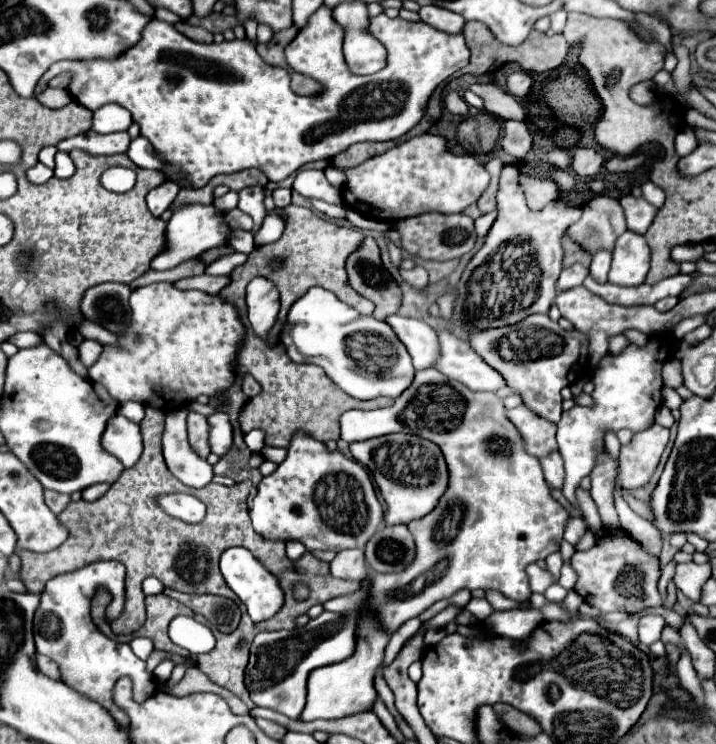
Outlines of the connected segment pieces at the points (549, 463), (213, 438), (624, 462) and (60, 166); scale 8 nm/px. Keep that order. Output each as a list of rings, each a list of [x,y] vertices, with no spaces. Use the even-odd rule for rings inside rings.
[[[553,451],[553,453],[545,455],[541,459],[541,467],[543,467],[545,481],[549,483],[549,487],[561,489],[563,487],[563,459],[561,459],[559,451]]]
[[[217,411],[207,417],[209,423],[209,445],[211,453],[215,455],[225,455],[233,443],[233,429],[229,423],[229,417],[223,411]]]
[[[655,423],[651,429],[635,433],[633,441],[621,447],[619,465],[621,465],[623,489],[635,489],[649,481],[667,441],[669,441],[669,429]]]
[[[57,153],[55,155],[55,169],[53,169],[53,173],[59,179],[67,179],[67,177],[71,177],[75,173],[75,165],[73,165],[73,161],[71,161],[71,157],[67,153]]]

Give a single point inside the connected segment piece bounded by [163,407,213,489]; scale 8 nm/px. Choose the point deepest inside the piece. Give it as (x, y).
(188, 467)

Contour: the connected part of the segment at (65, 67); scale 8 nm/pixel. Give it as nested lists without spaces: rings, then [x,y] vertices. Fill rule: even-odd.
[[[319,7],[319,9],[309,17],[307,25],[305,25],[303,29],[299,29],[297,37],[285,47],[285,59],[287,59],[287,65],[289,65],[293,71],[303,73],[303,75],[313,77],[315,81],[323,83],[325,93],[323,93],[323,95],[317,95],[317,97],[299,97],[299,95],[295,95],[295,93],[291,91],[291,87],[289,87],[289,71],[287,71],[287,69],[281,69],[281,67],[269,67],[263,59],[259,59],[259,55],[257,55],[257,51],[255,51],[255,43],[249,41],[247,37],[245,37],[245,39],[223,41],[221,45],[217,45],[217,43],[209,43],[209,45],[207,45],[207,43],[195,43],[195,41],[191,41],[189,37],[185,37],[185,35],[181,35],[179,31],[175,31],[173,25],[169,25],[169,23],[165,23],[165,21],[159,21],[159,19],[151,19],[151,21],[145,25],[145,29],[143,29],[141,39],[139,39],[133,47],[129,47],[125,53],[121,53],[119,57],[113,57],[113,59],[89,59],[89,61],[57,61],[57,63],[53,63],[53,65],[47,69],[46,73],[44,73],[43,77],[39,79],[39,83],[37,83],[37,87],[35,87],[35,97],[45,91],[47,83],[55,77],[55,75],[59,75],[59,73],[63,73],[63,71],[71,71],[71,73],[73,73],[73,79],[71,79],[71,95],[73,95],[73,99],[75,99],[77,103],[81,103],[83,107],[91,109],[91,111],[95,111],[97,107],[103,107],[103,105],[107,105],[107,103],[117,103],[117,105],[129,109],[131,115],[133,115],[133,121],[141,127],[141,135],[147,137],[147,139],[151,141],[151,145],[157,149],[157,155],[159,155],[161,159],[165,159],[165,161],[163,161],[163,163],[165,163],[163,173],[165,173],[167,177],[169,177],[171,173],[181,173],[181,175],[183,175],[183,179],[177,181],[179,187],[191,187],[191,189],[195,187],[195,189],[197,189],[197,187],[207,185],[207,181],[209,181],[213,175],[243,171],[243,169],[249,169],[249,167],[261,169],[261,171],[267,175],[269,181],[281,181],[281,179],[285,179],[287,175],[295,173],[301,165],[305,165],[305,163],[309,163],[309,161],[319,161],[319,159],[333,159],[335,155],[339,155],[339,153],[343,153],[345,149],[349,149],[353,143],[399,139],[401,135],[405,135],[411,127],[415,127],[415,125],[419,123],[419,119],[423,117],[425,107],[427,107],[427,101],[429,101],[431,93],[435,91],[435,87],[437,87],[441,81],[445,81],[451,73],[459,71],[461,67],[465,67],[465,65],[469,63],[469,49],[467,49],[465,39],[463,39],[461,33],[449,35],[449,33],[443,33],[443,31],[437,31],[437,29],[429,27],[429,25],[423,23],[423,21],[405,21],[405,19],[401,19],[401,17],[391,19],[391,17],[387,17],[385,13],[381,13],[381,15],[369,19],[367,31],[369,31],[369,33],[383,33],[383,45],[385,45],[385,49],[389,51],[389,65],[387,65],[385,69],[381,69],[379,73],[373,73],[373,75],[367,75],[367,77],[357,77],[357,75],[353,75],[353,73],[347,69],[347,63],[345,63],[343,51],[341,51],[343,37],[345,37],[345,29],[343,29],[339,23],[333,21],[331,9],[327,9],[327,7]]]

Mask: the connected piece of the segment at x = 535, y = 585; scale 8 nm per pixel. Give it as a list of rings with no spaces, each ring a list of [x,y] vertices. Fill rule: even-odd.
[[[529,565],[527,567],[527,577],[529,577],[529,587],[533,593],[543,593],[545,587],[549,587],[553,583],[553,577],[549,571],[541,569],[539,565]]]

